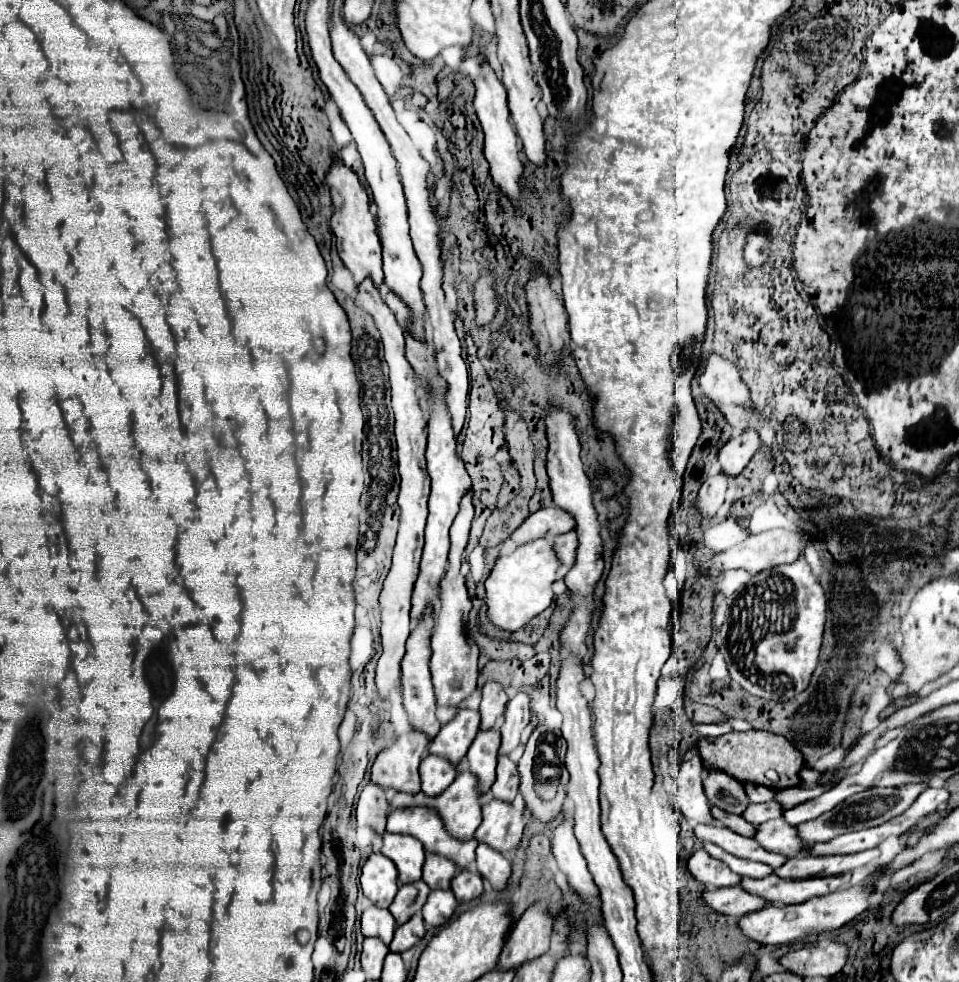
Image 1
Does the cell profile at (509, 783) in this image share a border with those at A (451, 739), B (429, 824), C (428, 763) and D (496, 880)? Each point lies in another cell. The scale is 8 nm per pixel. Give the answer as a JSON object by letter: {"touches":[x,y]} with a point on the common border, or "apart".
{"A":"apart","B":"apart","C":"apart","D":"apart"}

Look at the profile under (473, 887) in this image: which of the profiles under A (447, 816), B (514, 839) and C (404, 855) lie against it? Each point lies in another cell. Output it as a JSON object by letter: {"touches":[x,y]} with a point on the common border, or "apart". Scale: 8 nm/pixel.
{"A":"apart","B":"apart","C":"apart"}

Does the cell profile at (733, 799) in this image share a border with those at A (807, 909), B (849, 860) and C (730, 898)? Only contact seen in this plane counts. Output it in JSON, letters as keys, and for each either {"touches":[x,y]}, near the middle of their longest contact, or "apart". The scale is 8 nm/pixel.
{"A":"apart","B":"apart","C":"apart"}

